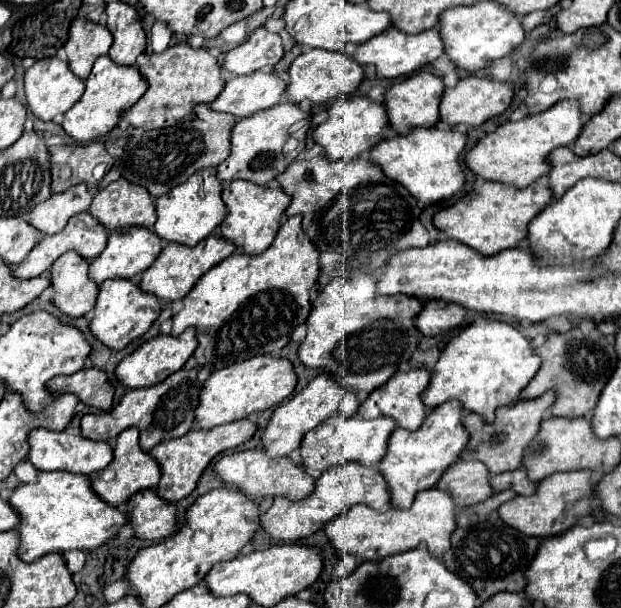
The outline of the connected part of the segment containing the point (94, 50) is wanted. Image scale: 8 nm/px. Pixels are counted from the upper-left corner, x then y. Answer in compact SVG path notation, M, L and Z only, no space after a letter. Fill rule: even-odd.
M82 16L76 18L70 24L68 40L64 44L70 70L86 80L94 60L102 54L108 54L110 46L112 46L112 34L108 32L106 26L94 24Z

